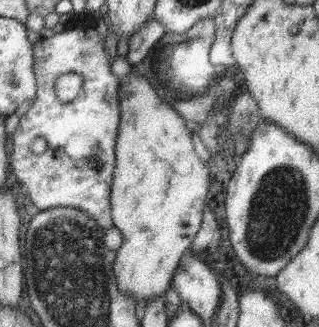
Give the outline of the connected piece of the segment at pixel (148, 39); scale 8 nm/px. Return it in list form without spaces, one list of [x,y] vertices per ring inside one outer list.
[[[153,17],[145,21],[144,25],[138,27],[138,31],[129,39],[128,62],[134,67],[140,64],[166,33],[164,25]]]

